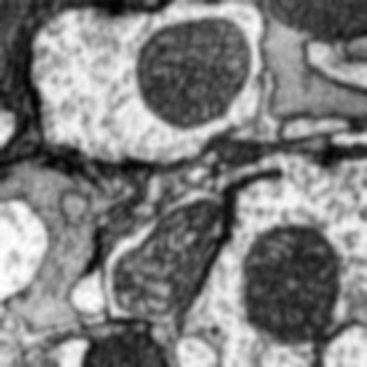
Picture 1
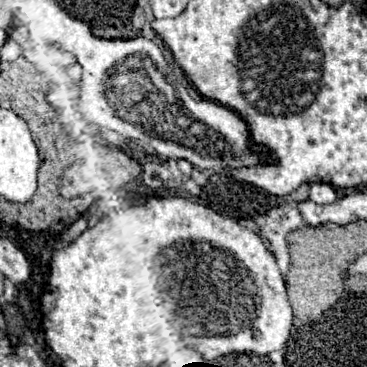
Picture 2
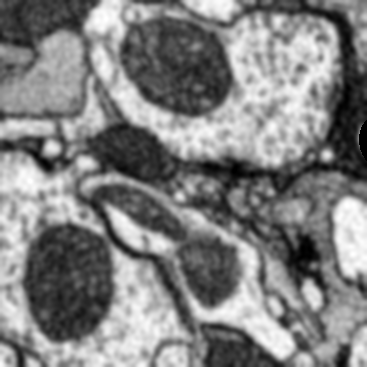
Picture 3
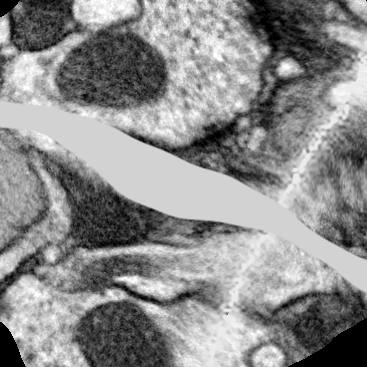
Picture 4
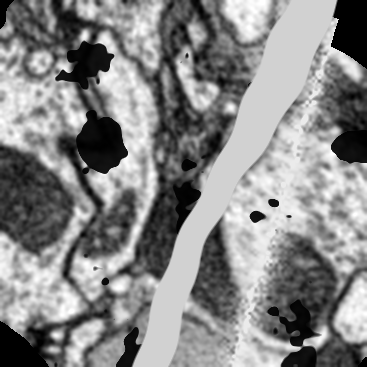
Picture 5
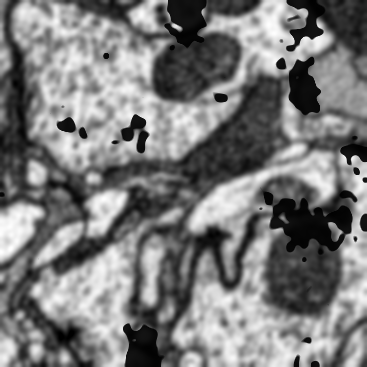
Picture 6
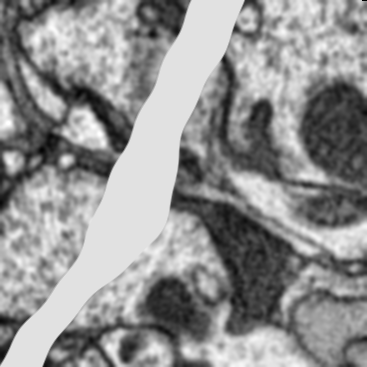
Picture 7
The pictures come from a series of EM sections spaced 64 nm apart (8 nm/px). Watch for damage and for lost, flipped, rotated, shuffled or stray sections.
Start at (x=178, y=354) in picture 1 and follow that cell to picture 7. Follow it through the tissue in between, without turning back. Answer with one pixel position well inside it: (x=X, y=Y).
(x=247, y=18)

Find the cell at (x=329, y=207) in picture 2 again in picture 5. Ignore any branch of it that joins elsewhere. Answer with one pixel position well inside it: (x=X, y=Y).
(x=84, y=334)

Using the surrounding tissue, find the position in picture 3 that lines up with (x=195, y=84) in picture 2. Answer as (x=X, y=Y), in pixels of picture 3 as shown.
(x=157, y=272)

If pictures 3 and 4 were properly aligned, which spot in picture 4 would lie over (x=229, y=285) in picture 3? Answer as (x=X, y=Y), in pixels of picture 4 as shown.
(x=280, y=257)

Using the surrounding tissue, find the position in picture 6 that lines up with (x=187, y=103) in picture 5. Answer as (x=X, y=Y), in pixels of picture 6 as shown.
(x=121, y=208)

